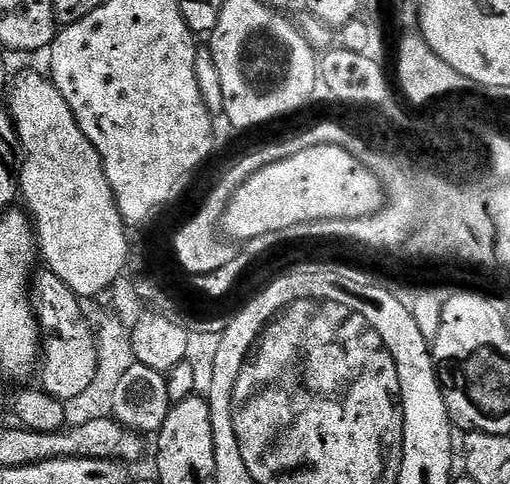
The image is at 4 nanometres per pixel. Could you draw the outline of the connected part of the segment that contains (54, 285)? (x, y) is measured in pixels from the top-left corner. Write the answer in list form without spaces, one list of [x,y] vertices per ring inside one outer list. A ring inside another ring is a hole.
[[[40,270],[40,274],[38,271],[33,278],[35,319],[39,321],[39,329],[43,333],[37,371],[43,381],[40,382],[42,389],[63,403],[80,395],[92,384],[98,368],[98,344],[92,327],[80,310],[80,299],[71,291],[69,284],[65,284],[65,280],[58,278],[52,270]]]

